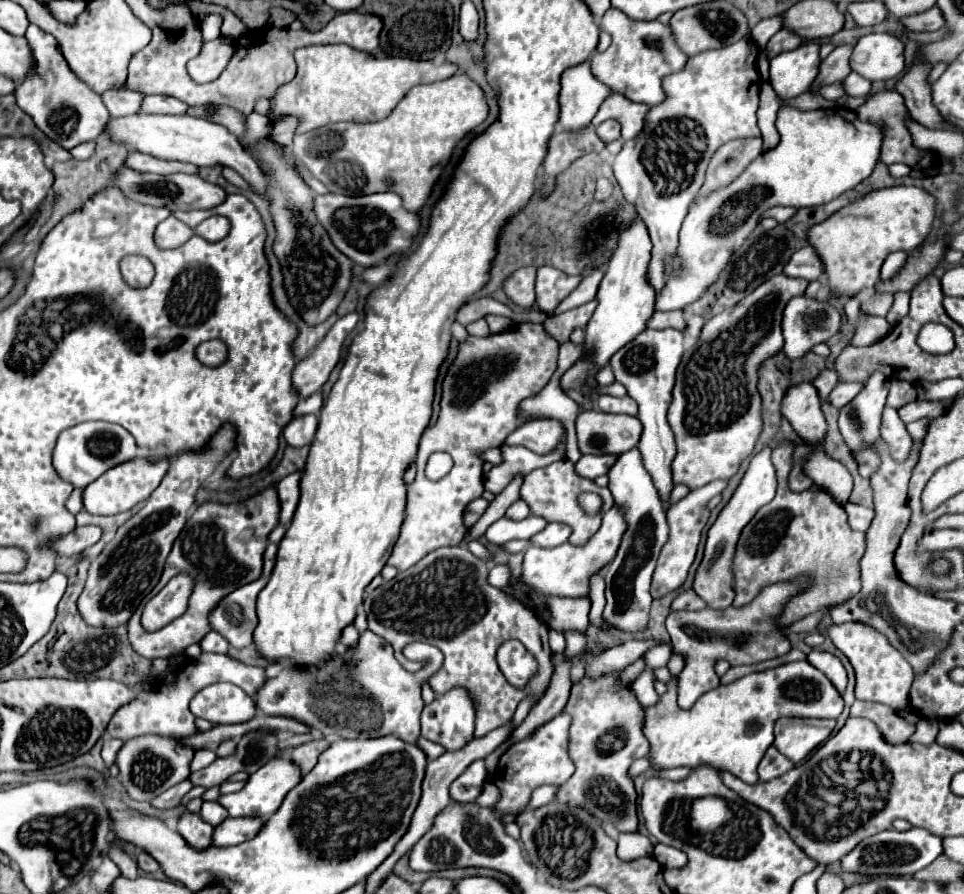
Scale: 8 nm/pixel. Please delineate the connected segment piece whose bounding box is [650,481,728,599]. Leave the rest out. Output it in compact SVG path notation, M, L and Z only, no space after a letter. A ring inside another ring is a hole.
M712 481L696 491L690 491L682 501L674 503L668 509L668 525L670 525L670 537L666 541L666 545L660 551L656 569L654 569L654 577L652 577L652 597L660 599L664 595L668 595L670 591L676 591L682 587L682 583L686 581L688 569L696 557L696 549L700 543L700 533L710 517L710 509L708 509L708 501L716 495L720 495L724 489L728 487L728 481Z

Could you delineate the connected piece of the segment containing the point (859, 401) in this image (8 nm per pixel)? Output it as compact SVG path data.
M876 371L872 373L872 377L868 377L868 383L858 393L858 397L854 397L854 401L850 401L846 407L840 409L840 417L838 417L840 433L852 451L852 457L858 465L858 473L864 479L870 479L872 473L876 473L876 469L880 467L880 457L876 457L876 449L872 449L872 445L880 439L880 419L882 419L882 411L886 405L888 389L890 389L888 379L884 377L884 373Z

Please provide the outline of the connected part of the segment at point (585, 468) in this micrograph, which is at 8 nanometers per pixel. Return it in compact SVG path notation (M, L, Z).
M582 455L582 459L576 463L576 473L580 477L596 479L608 473L608 469L616 463L616 457L618 455Z

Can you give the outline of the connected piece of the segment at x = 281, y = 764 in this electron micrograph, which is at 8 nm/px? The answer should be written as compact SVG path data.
M278 757L274 761L268 761L268 765L260 767L256 773L252 773L242 791L230 793L230 795L220 795L218 803L230 813L230 817L264 817L264 821L266 821L282 805L286 793L290 789L294 789L300 781L302 781L300 767L292 759Z

